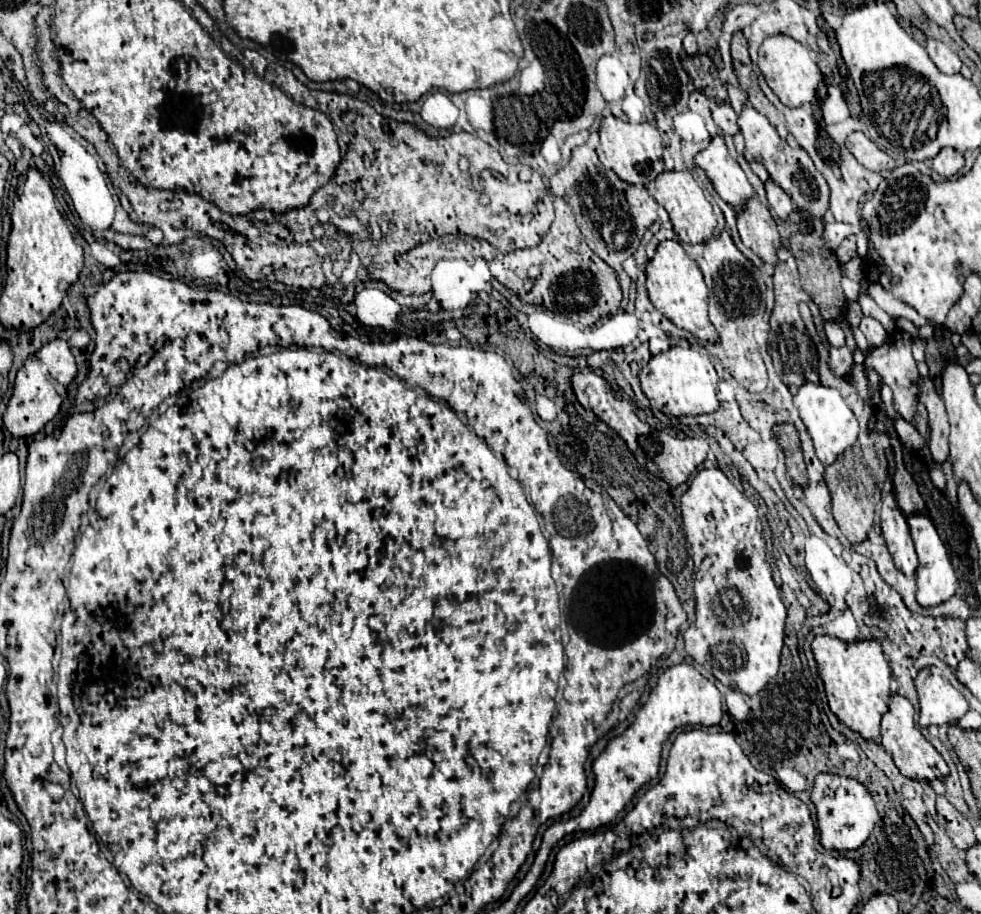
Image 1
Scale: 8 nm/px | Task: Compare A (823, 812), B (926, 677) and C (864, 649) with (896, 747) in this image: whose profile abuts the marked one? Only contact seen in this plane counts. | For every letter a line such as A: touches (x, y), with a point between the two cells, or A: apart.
A: apart
B: touches (916, 721)
C: touches (882, 716)

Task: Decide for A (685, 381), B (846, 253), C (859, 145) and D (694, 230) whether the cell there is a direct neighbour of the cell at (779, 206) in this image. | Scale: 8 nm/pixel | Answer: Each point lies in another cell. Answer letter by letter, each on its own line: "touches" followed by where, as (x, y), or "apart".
A: apart
B: apart
C: apart
D: apart

